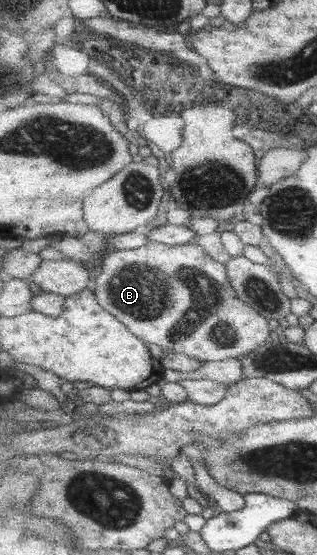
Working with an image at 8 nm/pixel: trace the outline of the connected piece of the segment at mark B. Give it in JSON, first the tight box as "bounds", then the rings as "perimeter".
{"bounds":[94,242,274,362],"perimeter":[[[147,242],[142,247],[135,250],[121,249],[119,251],[109,251],[105,255],[102,271],[95,279],[96,288],[94,292],[99,304],[102,305],[104,309],[107,309],[107,312],[118,317],[119,320],[127,326],[127,329],[135,334],[135,336],[138,336],[145,342],[156,344],[163,349],[164,352],[172,351],[177,354],[185,354],[191,358],[204,362],[221,361],[229,358],[237,359],[247,356],[254,350],[257,350],[260,346],[263,346],[263,344],[269,340],[269,336],[274,337],[274,334],[269,330],[269,322],[262,316],[262,313],[238,297],[237,292],[234,290],[234,285],[230,283],[226,264],[218,262],[214,257],[211,257],[203,246],[199,246],[199,244],[196,245],[197,246],[193,246],[191,243],[188,243],[187,245],[167,245],[157,242]]]}

